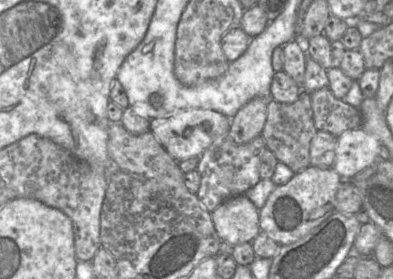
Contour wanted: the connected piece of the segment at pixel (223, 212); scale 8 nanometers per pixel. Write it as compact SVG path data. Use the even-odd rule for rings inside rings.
M239 195L223 202L211 216L220 239L236 246L252 242L261 232L259 212L247 196Z

